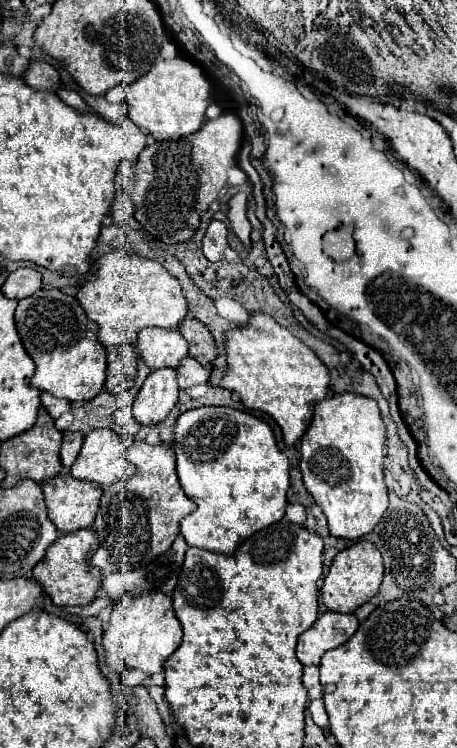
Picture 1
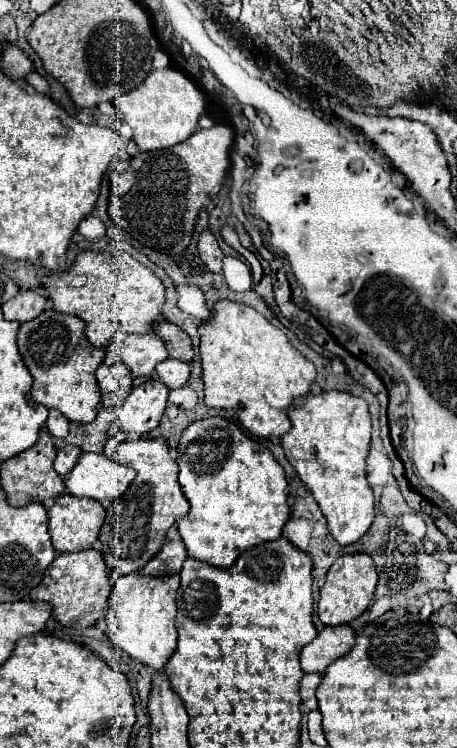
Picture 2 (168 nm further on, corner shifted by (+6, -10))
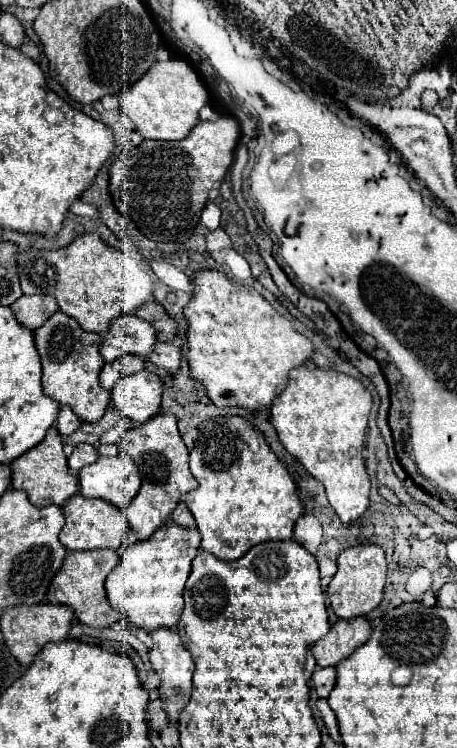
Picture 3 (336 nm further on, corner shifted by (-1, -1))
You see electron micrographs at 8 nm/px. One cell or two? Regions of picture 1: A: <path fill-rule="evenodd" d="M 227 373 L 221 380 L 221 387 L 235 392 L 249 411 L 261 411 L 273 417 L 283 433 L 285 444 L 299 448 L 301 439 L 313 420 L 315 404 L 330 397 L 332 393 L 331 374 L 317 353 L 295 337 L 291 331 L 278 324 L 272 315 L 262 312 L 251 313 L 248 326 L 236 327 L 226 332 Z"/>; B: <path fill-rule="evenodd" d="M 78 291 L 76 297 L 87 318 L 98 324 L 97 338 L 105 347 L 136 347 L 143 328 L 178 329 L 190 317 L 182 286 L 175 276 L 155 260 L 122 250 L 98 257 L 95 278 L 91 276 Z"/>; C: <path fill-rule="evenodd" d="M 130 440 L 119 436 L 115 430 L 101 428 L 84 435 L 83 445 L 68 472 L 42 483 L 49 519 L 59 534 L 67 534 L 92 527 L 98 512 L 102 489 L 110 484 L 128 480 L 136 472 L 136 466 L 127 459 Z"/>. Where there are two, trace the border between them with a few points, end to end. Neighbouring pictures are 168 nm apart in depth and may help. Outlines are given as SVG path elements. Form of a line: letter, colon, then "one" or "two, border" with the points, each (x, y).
A: one
B: one
C: two, border (67, 473), (78, 479), (95, 481), (102, 488)

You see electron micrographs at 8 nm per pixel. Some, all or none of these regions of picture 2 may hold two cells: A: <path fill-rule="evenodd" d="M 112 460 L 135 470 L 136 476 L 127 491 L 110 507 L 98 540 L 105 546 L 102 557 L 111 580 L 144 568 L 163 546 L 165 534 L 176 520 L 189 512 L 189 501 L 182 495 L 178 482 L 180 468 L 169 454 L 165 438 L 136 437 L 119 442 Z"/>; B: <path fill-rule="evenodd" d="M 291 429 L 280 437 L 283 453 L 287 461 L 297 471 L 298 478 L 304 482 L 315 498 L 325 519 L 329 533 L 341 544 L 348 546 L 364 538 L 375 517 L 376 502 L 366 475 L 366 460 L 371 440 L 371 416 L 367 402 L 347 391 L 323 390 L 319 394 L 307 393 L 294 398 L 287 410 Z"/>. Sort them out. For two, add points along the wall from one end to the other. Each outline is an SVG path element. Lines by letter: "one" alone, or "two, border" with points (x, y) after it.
A: one
B: one

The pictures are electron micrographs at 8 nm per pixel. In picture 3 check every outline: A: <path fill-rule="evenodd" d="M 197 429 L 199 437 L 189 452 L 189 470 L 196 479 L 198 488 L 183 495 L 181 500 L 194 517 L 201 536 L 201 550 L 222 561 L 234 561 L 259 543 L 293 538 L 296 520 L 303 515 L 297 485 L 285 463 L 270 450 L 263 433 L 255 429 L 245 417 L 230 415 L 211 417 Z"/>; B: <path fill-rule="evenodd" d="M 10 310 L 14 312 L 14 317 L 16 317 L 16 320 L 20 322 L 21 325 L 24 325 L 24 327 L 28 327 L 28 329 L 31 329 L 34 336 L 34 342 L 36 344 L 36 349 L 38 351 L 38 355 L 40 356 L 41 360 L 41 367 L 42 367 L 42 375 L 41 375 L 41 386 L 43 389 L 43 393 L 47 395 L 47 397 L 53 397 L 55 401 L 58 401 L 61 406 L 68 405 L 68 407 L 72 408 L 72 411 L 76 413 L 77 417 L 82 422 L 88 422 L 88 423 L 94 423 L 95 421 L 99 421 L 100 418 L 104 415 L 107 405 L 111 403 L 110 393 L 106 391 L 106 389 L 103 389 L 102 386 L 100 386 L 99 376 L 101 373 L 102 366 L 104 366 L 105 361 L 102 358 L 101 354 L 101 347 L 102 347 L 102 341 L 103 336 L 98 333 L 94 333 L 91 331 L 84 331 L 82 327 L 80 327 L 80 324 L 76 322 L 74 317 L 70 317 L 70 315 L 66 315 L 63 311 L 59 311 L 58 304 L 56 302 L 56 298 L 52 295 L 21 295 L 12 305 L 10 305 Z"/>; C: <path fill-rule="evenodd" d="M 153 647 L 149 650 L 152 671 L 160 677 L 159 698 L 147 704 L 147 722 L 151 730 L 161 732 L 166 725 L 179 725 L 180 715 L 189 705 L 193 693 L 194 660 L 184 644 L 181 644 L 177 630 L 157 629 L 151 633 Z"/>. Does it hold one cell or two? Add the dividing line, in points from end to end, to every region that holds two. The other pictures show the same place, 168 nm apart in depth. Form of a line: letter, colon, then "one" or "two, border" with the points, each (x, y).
A: one
B: two, border (58, 310), (45, 321), (32, 331)
C: two, border (159, 698), (163, 711), (169, 723)

